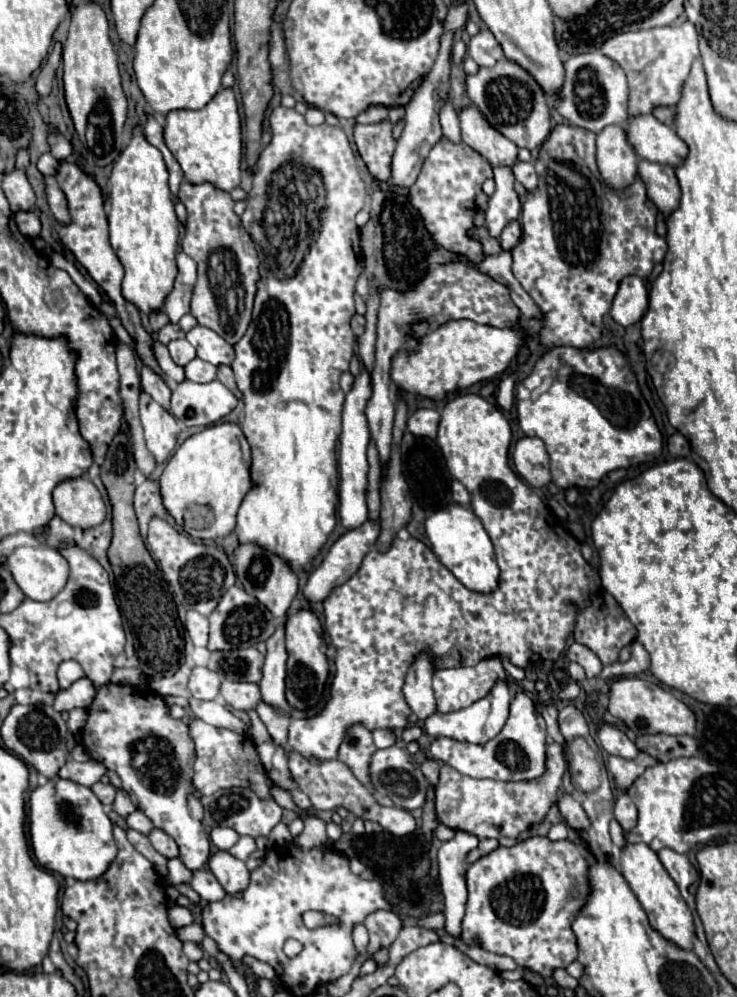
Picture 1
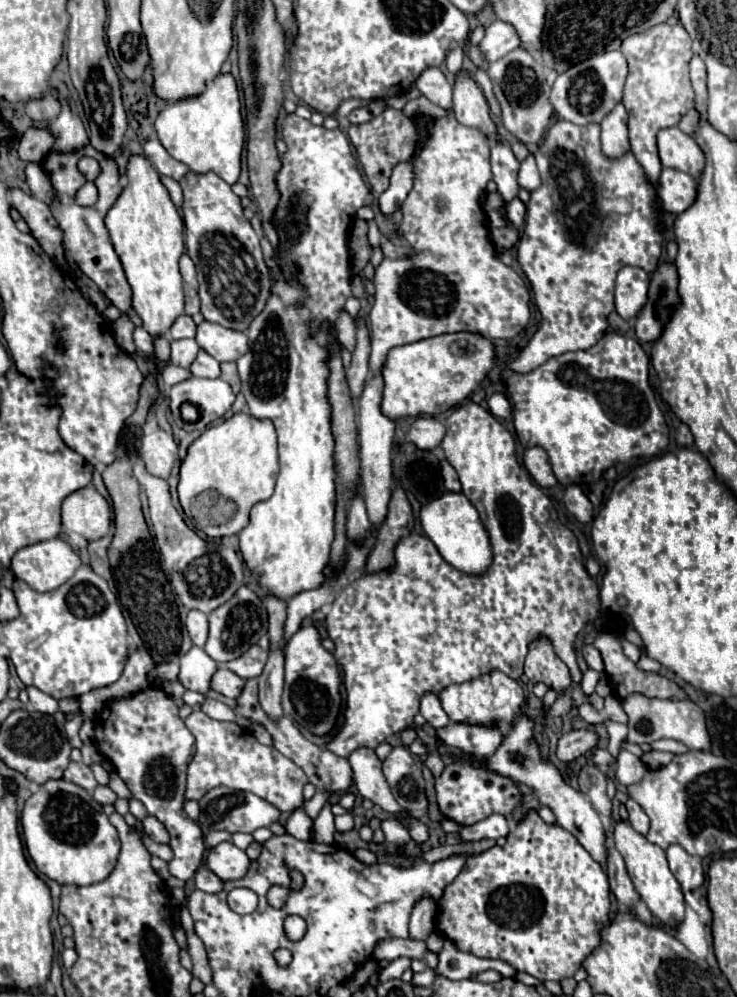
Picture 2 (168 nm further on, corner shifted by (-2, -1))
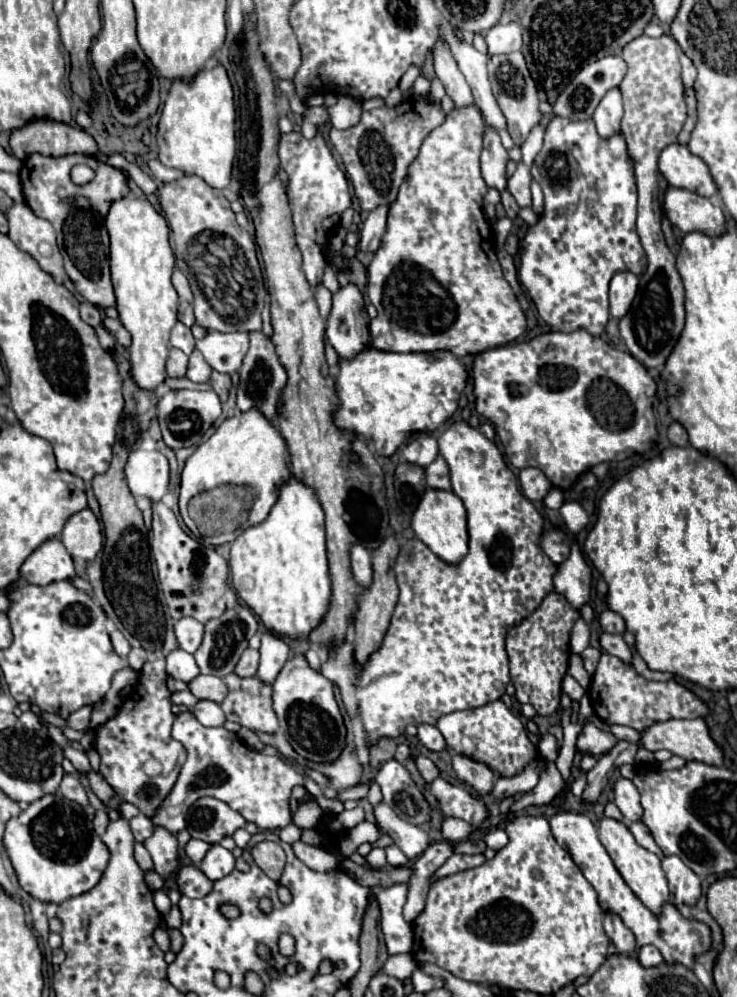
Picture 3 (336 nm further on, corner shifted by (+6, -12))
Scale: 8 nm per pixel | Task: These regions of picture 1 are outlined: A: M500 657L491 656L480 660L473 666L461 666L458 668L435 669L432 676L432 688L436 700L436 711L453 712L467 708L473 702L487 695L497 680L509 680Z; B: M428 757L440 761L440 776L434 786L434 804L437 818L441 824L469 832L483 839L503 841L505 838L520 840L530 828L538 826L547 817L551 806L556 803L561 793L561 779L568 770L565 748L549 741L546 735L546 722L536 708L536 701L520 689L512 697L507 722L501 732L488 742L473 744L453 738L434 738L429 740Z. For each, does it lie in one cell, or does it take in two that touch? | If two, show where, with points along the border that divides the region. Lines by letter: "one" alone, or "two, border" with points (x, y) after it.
A: one
B: two, border (547, 741), (544, 771), (528, 780), (475, 778), (461, 773), (447, 763), (441, 764)

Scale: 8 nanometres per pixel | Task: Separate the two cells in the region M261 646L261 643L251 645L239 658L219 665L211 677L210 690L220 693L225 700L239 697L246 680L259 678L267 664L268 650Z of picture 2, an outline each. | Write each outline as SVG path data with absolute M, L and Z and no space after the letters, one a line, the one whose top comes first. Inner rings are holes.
M261 643L251 645L243 655L224 663L224 666L243 680L259 678L268 659L268 650L265 647L261 649L261 646Z
M219 665L217 671L211 677L210 690L220 693L225 700L236 699L241 695L245 683L246 680L239 678L239 675L236 675L224 665Z

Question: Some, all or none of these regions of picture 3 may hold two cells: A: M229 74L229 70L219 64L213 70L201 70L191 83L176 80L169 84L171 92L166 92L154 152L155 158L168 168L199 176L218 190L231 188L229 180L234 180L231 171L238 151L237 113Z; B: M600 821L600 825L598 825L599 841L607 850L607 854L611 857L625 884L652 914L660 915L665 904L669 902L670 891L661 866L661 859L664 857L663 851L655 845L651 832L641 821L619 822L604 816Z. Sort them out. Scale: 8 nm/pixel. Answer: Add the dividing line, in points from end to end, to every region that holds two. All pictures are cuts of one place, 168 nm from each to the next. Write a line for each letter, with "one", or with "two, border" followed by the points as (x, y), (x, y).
A: one
B: two, border (625, 822), (634, 839), (660, 859)

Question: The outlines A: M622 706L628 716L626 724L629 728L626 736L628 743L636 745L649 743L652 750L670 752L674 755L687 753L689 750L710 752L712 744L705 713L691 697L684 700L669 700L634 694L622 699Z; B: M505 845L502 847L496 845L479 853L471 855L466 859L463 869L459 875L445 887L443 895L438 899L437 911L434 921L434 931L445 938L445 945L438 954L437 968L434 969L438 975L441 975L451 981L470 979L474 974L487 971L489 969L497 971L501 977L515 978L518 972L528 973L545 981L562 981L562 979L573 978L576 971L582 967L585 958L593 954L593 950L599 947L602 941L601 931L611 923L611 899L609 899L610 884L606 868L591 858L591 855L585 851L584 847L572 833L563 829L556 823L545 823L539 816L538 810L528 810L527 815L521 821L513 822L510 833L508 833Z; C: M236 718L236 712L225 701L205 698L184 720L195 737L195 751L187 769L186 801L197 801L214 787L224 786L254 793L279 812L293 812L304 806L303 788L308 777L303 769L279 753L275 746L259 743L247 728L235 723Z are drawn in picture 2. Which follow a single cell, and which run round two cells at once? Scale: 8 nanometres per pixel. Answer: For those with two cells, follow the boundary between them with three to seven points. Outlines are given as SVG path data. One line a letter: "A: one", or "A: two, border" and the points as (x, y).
A: two, border (649, 743), (658, 738), (675, 738), (690, 749)
B: two, border (445, 940), (451, 941), (461, 951), (506, 961), (517, 972)
C: two, border (198, 707), (208, 716), (217, 720), (234, 722)

